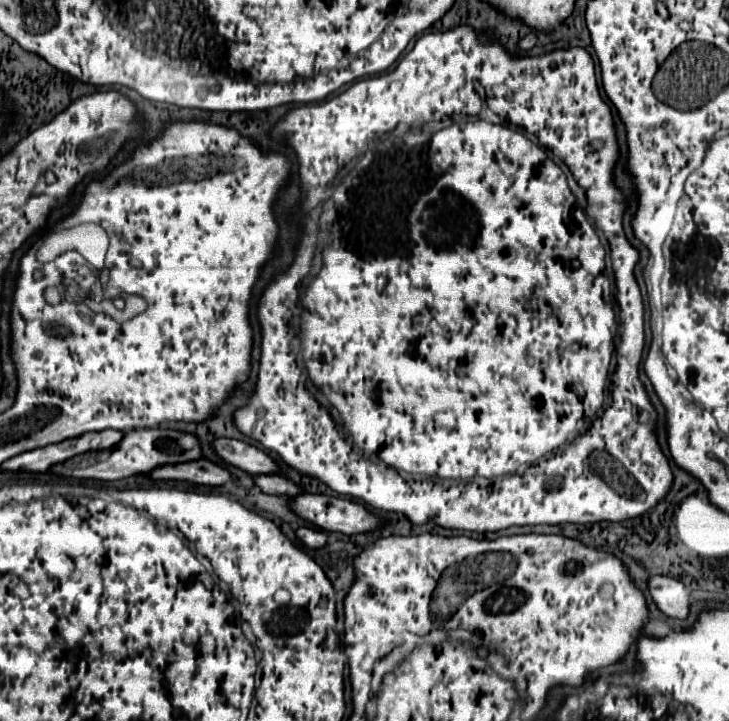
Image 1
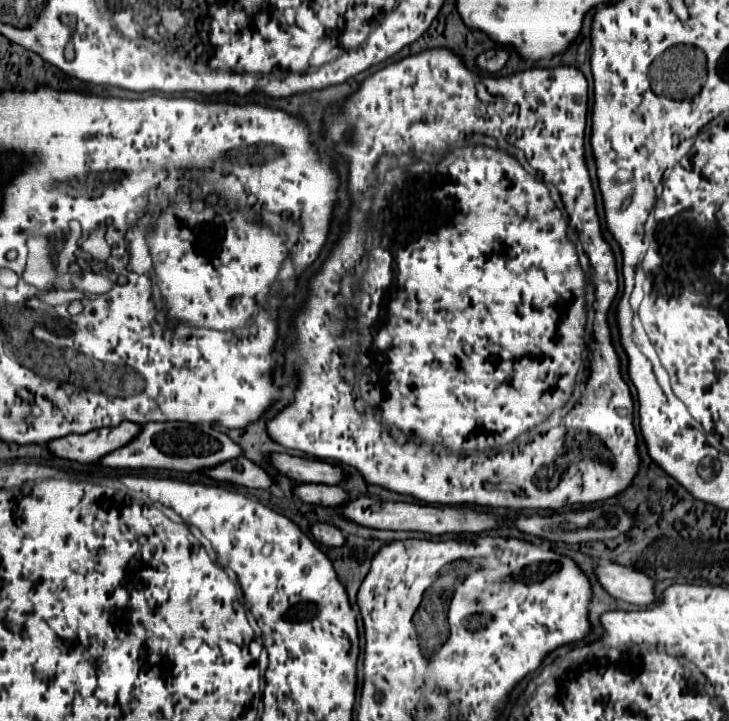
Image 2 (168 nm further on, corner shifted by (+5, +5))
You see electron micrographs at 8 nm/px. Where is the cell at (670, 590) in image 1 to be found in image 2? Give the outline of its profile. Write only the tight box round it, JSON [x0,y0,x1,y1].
[594,562,658,606]

